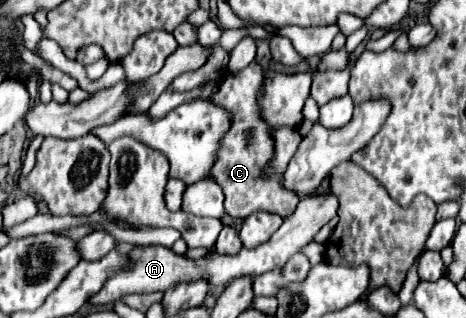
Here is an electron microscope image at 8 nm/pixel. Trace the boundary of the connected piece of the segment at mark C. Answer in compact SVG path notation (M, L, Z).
M252 62L238 74L228 74L212 102L224 104L232 112L232 132L224 138L224 148L220 150L220 162L214 164L212 176L224 190L224 208L232 218L246 218L256 210L278 214L280 218L292 216L298 204L298 194L282 188L278 180L262 180L260 172L274 154L274 140L268 140L268 128L256 116L256 96L260 94L262 66Z

